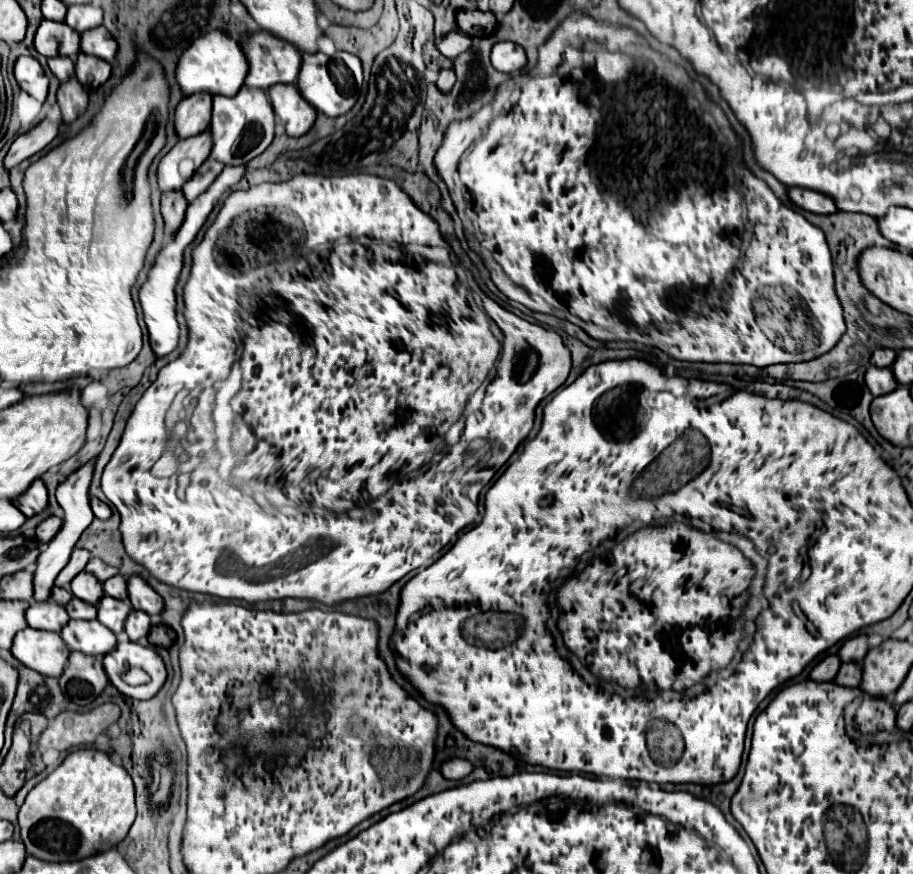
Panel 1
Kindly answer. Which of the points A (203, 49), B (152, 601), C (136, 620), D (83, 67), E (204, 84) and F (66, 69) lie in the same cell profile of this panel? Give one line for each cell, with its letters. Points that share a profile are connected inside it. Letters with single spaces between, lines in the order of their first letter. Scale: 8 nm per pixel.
A E
B
C
D
F

